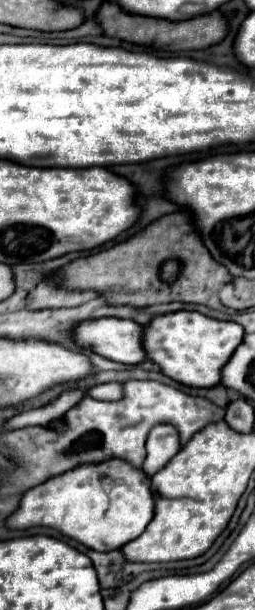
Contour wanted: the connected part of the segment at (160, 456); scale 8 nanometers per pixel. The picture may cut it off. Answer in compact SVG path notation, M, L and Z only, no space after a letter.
M169 425L153 427L153 431L147 437L147 457L141 469L147 473L147 477L151 477L153 473L161 471L179 449L181 445L175 427Z

